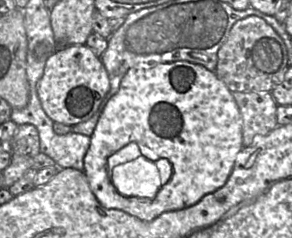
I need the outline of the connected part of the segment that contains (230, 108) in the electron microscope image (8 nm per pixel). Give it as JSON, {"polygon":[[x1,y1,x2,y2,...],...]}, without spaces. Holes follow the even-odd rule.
{"polygon":[[188,61,170,64,138,64,130,68,121,80,119,90,108,101,84,157,84,170,90,189,98,202,107,209,123,211,144,222,150,222,167,211,191,206,205,195,222,187,229,178,236,157,242,150,242,116,232,92,218,78,216,72],[135,142,141,155,150,161,167,159,172,164,172,175,151,199,120,195,108,175,108,157,126,143]]}

